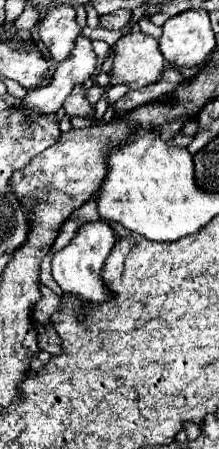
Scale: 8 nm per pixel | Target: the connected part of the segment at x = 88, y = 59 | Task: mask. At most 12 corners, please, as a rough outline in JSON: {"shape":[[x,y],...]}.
{"shape":[[79,36],[47,90],[23,98],[23,108],[57,112],[65,96],[91,78],[97,56],[91,40]]}

